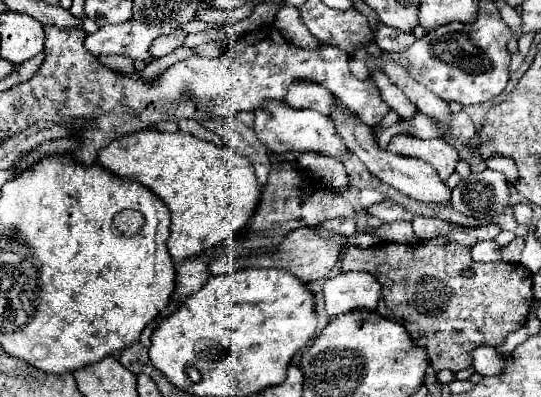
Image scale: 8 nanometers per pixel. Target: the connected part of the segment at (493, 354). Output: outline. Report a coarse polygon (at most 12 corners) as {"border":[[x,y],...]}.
{"border":[[489,344],[473,348],[471,366],[481,376],[499,376],[507,356]]}

